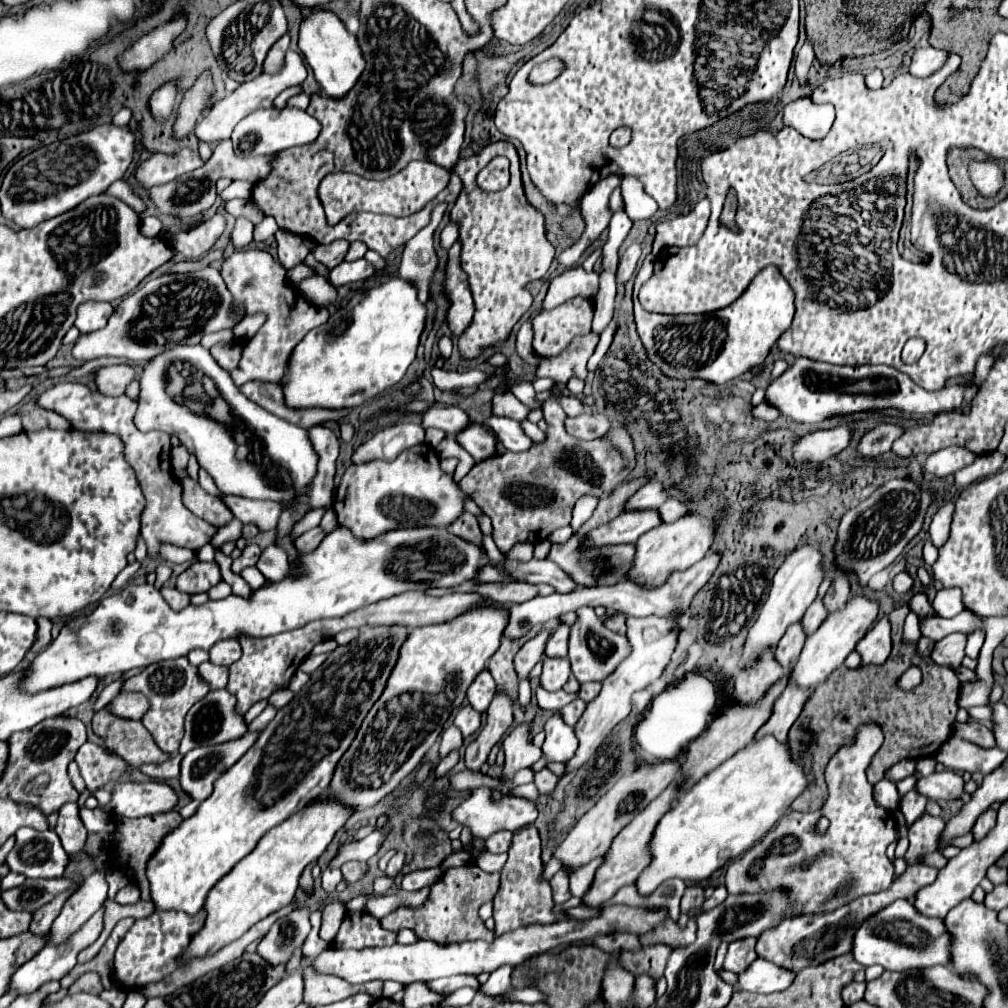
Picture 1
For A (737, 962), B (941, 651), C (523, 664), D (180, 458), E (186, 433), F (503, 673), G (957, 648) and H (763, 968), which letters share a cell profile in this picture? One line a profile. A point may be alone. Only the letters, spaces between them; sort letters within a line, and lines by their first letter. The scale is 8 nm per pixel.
A
B G
C
D
E
F
H

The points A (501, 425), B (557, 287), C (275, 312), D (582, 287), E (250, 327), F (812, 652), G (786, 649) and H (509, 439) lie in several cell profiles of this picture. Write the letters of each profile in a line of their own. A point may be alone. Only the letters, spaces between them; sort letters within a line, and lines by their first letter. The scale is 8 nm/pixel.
A H
B D
C
E
F
G

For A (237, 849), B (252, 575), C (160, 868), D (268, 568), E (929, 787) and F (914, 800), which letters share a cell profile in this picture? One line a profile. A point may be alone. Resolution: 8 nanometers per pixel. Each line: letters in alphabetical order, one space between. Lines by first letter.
A C
B
D
E
F

